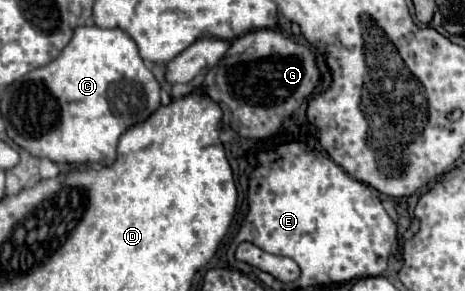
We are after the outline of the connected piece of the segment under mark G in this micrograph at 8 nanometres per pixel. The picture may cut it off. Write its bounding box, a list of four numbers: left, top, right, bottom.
[203,29,321,139]

